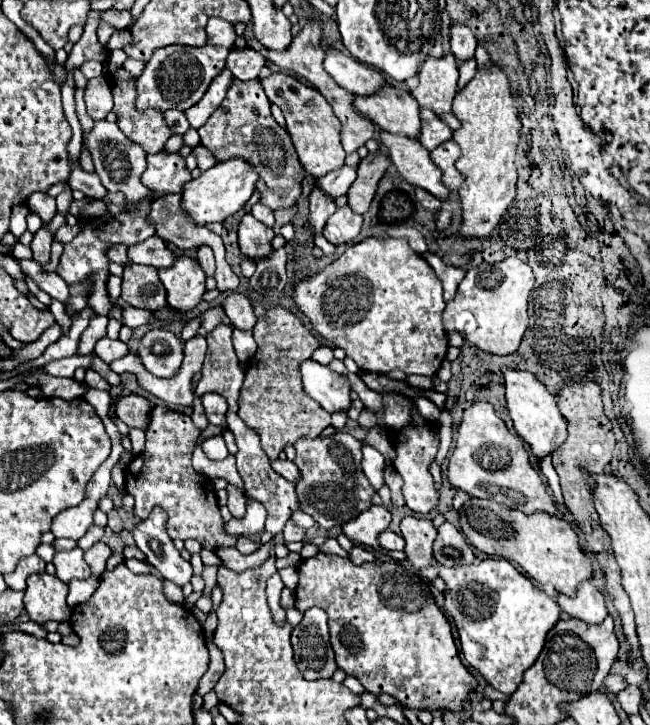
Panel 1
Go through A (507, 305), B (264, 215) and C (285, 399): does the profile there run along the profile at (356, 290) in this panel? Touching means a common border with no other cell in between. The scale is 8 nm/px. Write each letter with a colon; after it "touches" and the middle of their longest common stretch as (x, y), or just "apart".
A: touches (441, 317)
B: apart
C: touches (318, 336)

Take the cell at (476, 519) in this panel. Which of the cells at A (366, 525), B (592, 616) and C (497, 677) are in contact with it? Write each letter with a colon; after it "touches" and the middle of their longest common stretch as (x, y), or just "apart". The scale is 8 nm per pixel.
A: apart
B: touches (574, 589)
C: touches (516, 566)

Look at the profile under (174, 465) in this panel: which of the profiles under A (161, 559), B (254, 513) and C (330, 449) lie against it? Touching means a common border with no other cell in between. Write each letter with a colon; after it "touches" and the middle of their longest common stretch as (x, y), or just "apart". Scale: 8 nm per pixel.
A: touches (166, 521)
B: touches (228, 532)
C: apart

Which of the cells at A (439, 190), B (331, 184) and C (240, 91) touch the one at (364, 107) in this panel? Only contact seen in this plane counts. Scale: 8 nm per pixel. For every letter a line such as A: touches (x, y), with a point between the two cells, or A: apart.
A: touches (396, 133)
B: apart
C: apart

